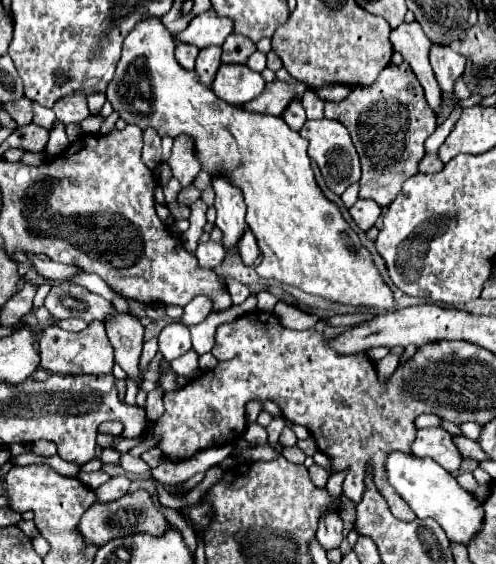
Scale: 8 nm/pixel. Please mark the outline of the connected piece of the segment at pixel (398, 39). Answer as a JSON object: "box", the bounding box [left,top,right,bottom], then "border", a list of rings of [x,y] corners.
{"box":[391,22,443,110],"border":[[[403,22],[395,30],[391,30],[391,46],[411,66],[411,70],[415,72],[415,76],[419,78],[419,82],[423,86],[423,92],[425,92],[429,106],[433,110],[437,110],[441,106],[443,98],[441,98],[439,84],[437,84],[433,70],[431,70],[431,64],[429,64],[431,42],[423,34],[421,26],[417,22],[411,22],[411,24]]]}

